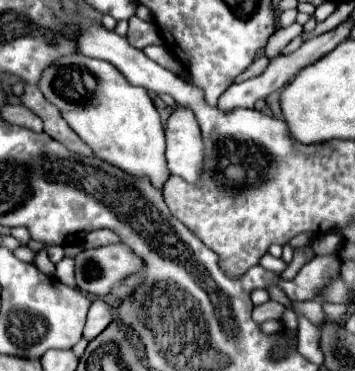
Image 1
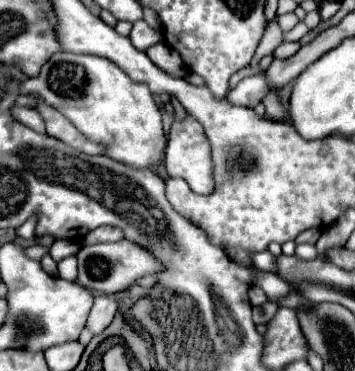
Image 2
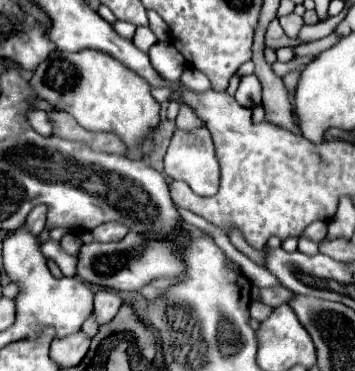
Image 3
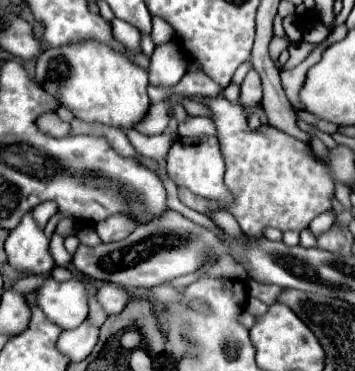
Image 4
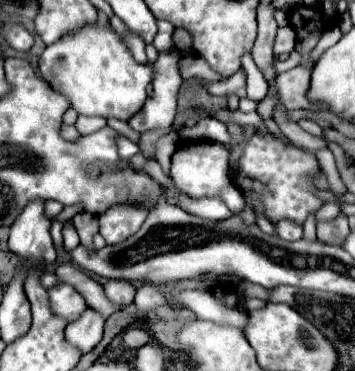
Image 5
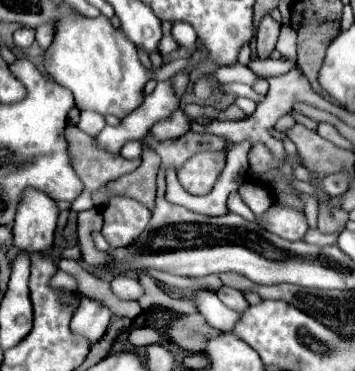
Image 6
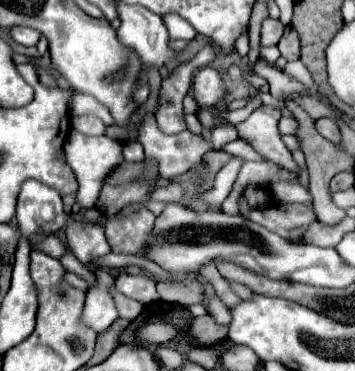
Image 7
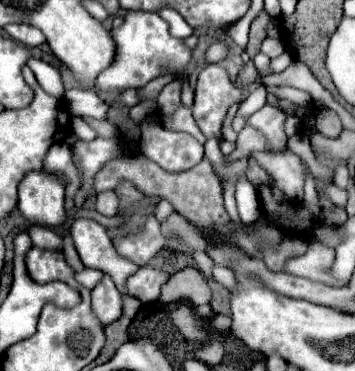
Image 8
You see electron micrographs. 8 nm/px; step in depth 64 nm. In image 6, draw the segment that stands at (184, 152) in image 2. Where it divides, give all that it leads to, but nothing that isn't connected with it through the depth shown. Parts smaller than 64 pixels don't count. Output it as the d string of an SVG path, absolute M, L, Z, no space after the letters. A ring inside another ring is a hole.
M198 152L184 166L178 168L178 180L190 194L202 196L212 192L226 162L226 152ZM230 192L230 196L228 196L228 210L230 210L230 212L234 212L234 214L244 216L246 220L256 220L256 218L254 218L254 214L252 214L252 210L244 204L244 200L240 198L240 194L238 194L238 192Z

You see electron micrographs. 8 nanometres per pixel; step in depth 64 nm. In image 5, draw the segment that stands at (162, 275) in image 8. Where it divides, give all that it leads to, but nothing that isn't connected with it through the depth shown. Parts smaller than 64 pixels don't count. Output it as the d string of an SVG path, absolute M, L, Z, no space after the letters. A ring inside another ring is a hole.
M108 280L108 282L104 284L104 292L106 292L106 298L108 298L112 304L128 306L128 304L132 304L132 300L134 300L136 288L134 288L134 284L124 284L124 282L120 282L120 280Z

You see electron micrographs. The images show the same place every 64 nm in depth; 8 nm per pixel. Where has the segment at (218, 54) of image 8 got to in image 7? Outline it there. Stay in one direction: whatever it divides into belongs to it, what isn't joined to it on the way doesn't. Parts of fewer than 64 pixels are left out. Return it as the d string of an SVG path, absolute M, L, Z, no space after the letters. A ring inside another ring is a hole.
M206 46L190 62L180 64L166 80L162 80L162 104L156 112L156 122L164 134L180 134L186 130L182 100L190 90L192 72L196 66L206 66L216 54L218 50L214 46Z

